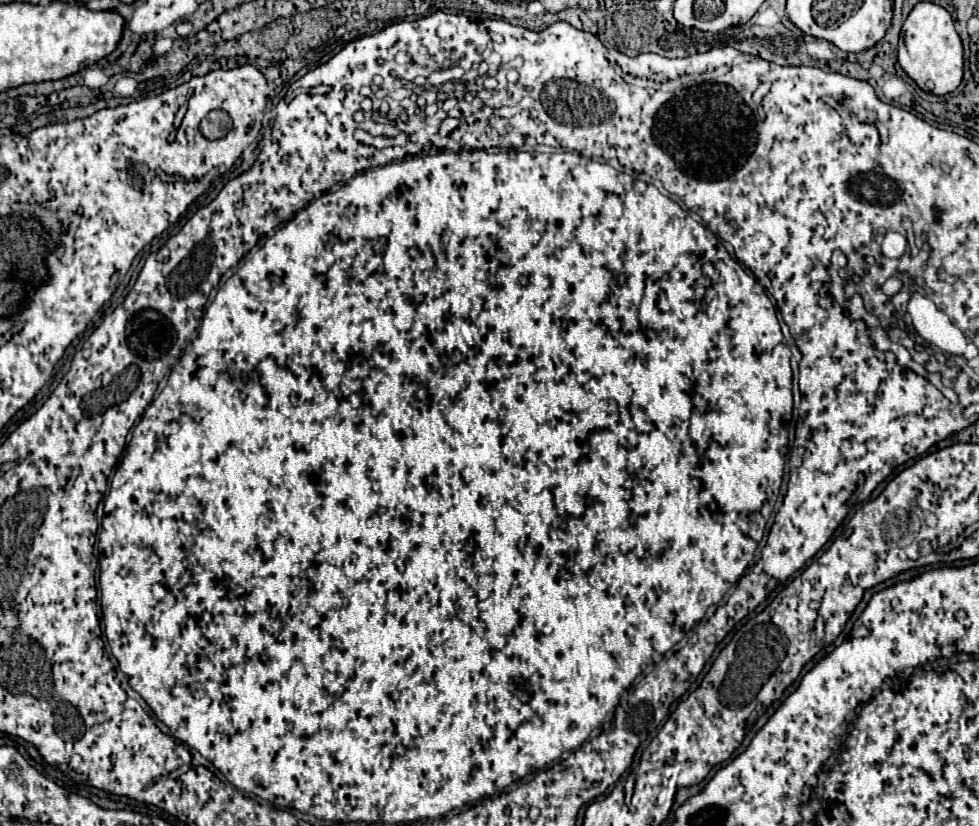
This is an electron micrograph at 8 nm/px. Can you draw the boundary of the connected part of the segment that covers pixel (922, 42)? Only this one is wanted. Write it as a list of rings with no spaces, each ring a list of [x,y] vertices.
[[[919,2],[903,22],[897,50],[898,63],[911,80],[931,94],[949,94],[963,80],[963,46],[951,14],[933,2]]]

